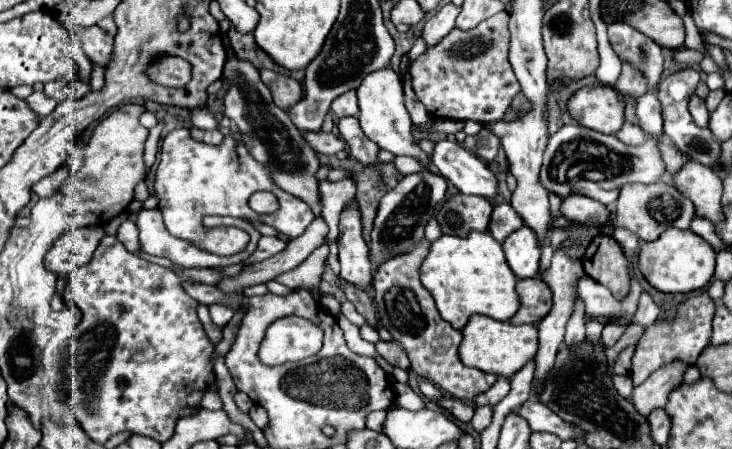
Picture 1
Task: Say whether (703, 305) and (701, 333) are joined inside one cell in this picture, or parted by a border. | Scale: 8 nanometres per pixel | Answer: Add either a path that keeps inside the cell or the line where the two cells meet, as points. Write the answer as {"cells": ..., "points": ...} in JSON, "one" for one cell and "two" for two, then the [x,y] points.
{"cells":"one","points":[[706,327]]}

